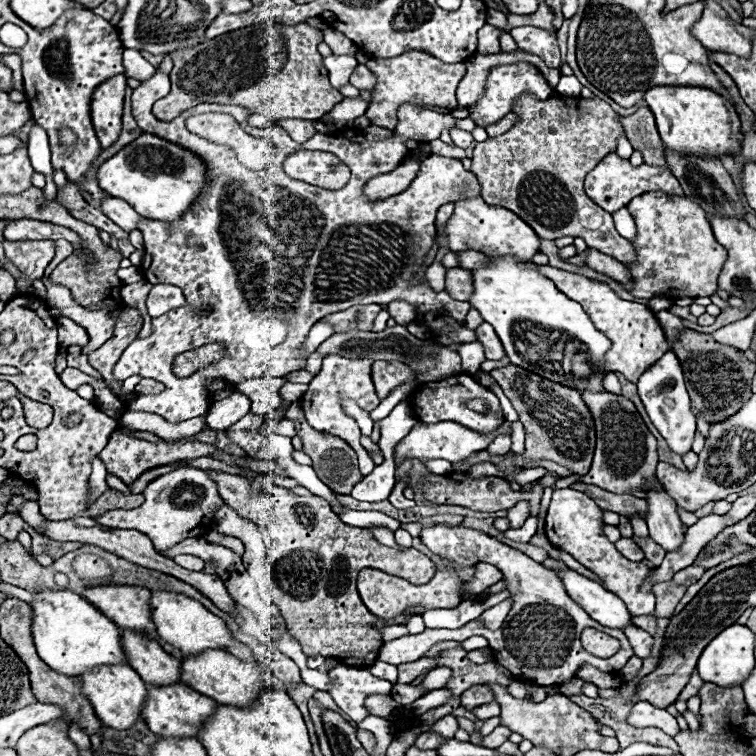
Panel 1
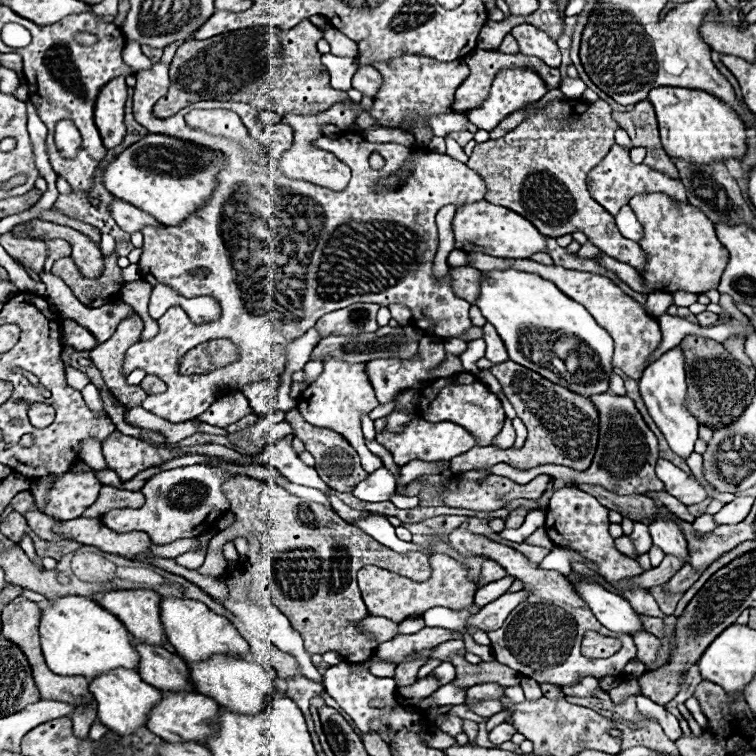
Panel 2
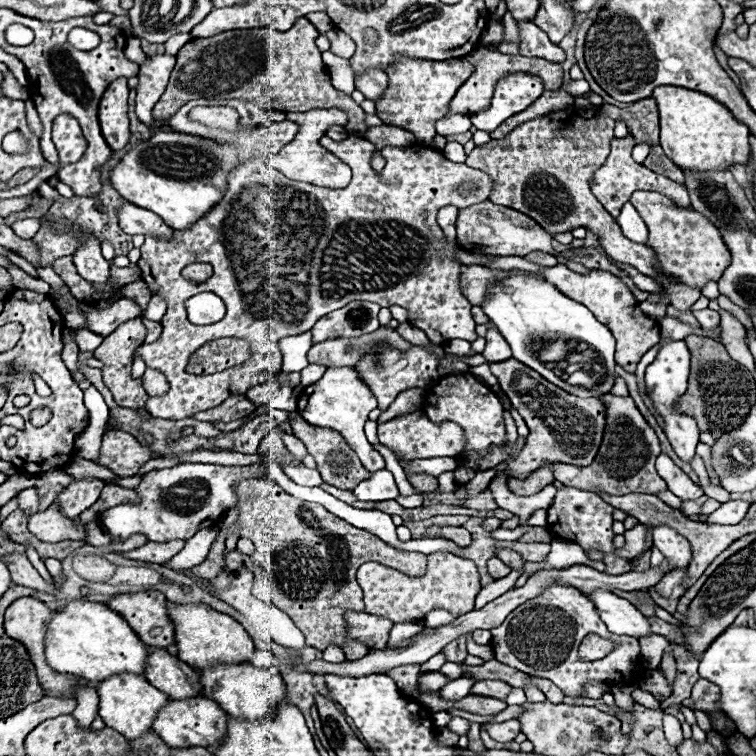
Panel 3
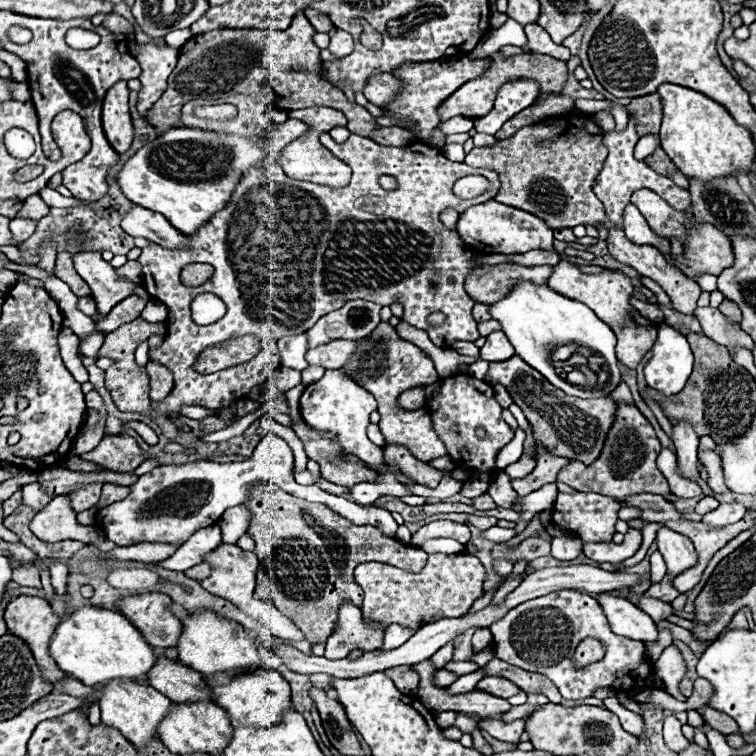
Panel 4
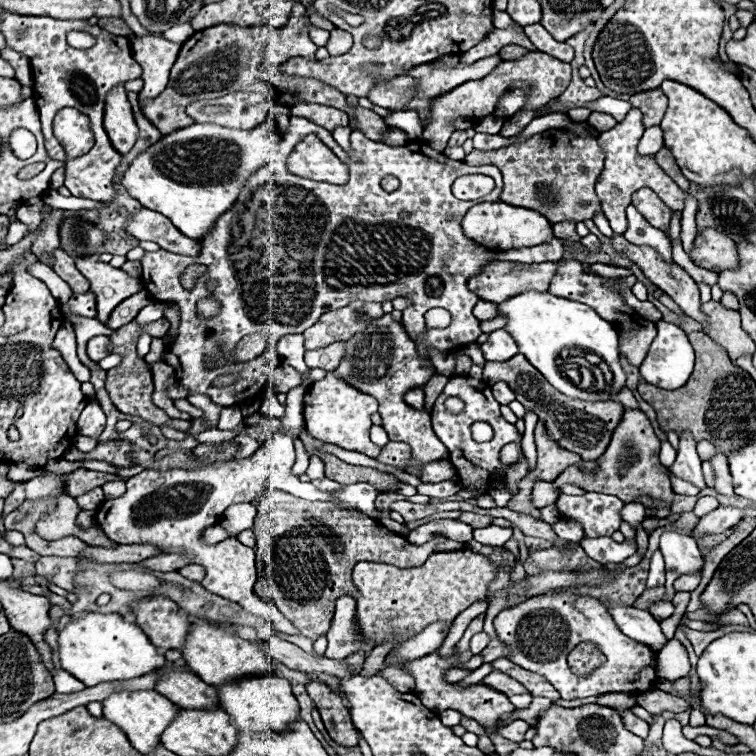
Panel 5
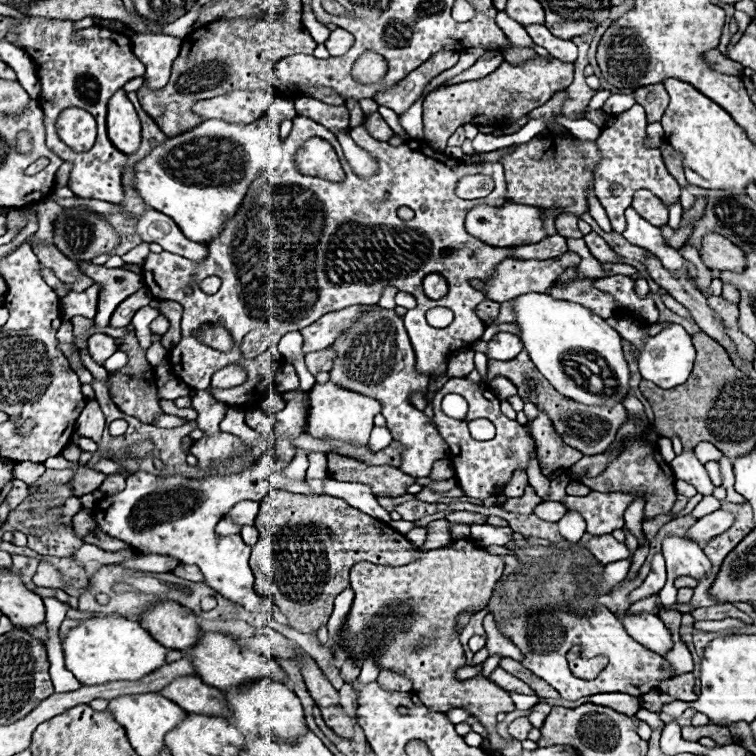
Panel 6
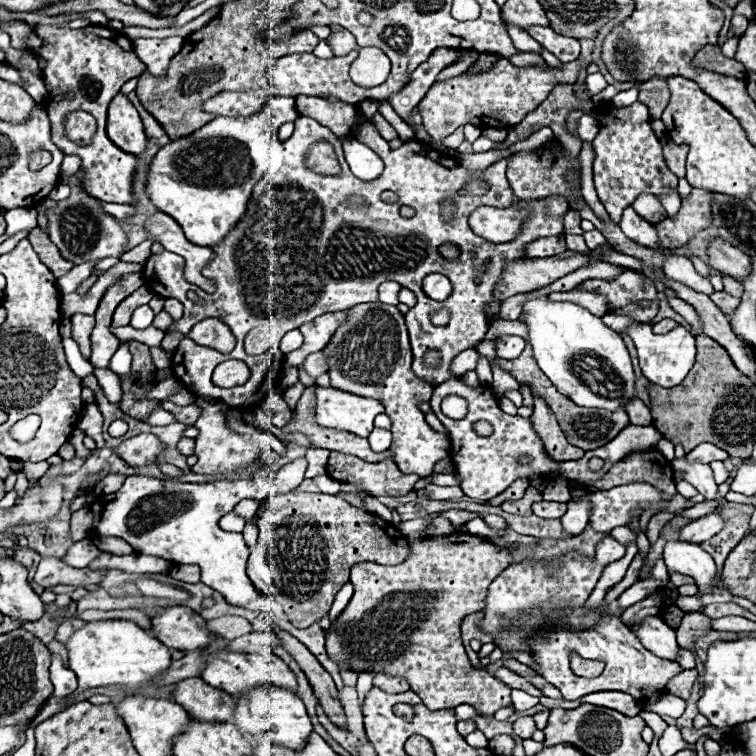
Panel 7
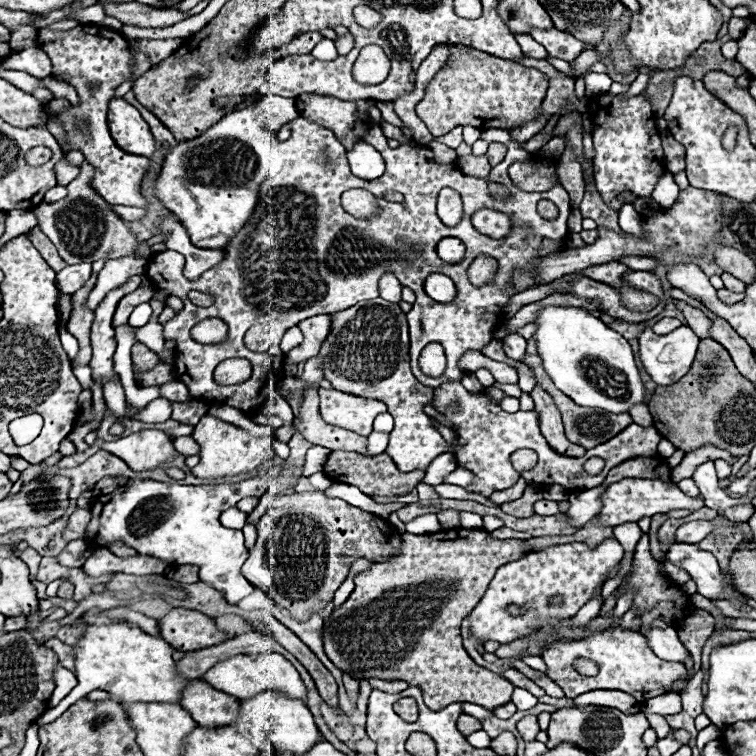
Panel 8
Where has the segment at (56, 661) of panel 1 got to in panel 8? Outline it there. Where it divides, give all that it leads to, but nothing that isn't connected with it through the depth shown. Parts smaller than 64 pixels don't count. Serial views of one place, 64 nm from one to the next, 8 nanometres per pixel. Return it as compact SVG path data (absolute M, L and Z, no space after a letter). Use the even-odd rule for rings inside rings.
M128 622L106 624L106 626L88 626L84 636L74 646L76 652L76 676L78 684L72 692L52 710L46 710L36 724L46 724L56 720L66 708L70 708L76 700L84 698L92 690L106 690L110 696L120 698L124 704L134 702L166 702L178 704L184 688L192 682L176 670L176 662L172 660L174 648L162 638L154 638L142 632L138 626Z

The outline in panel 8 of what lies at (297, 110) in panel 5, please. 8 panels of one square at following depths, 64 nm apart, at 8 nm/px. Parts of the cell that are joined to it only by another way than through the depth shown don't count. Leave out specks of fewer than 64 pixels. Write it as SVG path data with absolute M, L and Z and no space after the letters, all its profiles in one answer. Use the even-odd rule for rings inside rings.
M304 94L296 98L298 112L336 134L346 150L352 150L354 144L362 142L362 136L370 130L370 106L376 100L340 100L334 96L316 96Z

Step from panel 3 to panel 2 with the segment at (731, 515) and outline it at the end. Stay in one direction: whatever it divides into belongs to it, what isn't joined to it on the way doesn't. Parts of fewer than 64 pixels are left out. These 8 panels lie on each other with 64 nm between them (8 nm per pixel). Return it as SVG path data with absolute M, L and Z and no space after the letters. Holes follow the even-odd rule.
M742 496L734 498L718 514L714 514L714 522L716 524L738 524L738 522L742 522L746 518L746 514L750 512L752 502L754 502L754 498L742 498Z

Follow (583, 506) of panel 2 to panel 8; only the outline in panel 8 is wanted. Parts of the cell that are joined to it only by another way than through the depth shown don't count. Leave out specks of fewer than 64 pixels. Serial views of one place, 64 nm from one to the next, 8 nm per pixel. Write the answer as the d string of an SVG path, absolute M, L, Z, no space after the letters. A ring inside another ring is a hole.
M624 478L618 484L610 484L608 490L602 494L602 510L596 516L600 526L618 526L624 522L638 522L644 516L654 516L668 510L698 510L704 506L704 498L696 496L690 498L676 484L668 484L664 480L648 480L648 478Z

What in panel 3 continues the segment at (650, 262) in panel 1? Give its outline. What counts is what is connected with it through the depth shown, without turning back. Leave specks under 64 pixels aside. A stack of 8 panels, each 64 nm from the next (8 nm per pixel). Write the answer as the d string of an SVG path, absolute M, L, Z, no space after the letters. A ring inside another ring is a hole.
M646 190L634 192L630 204L634 204L638 214L646 222L650 232L646 244L656 250L660 268L668 276L674 276L682 284L702 288L708 280L718 280L724 268L728 268L730 264L728 246L724 244L720 230L714 224L710 224L702 214L690 208L680 208L672 204L666 196L658 192L646 192Z

